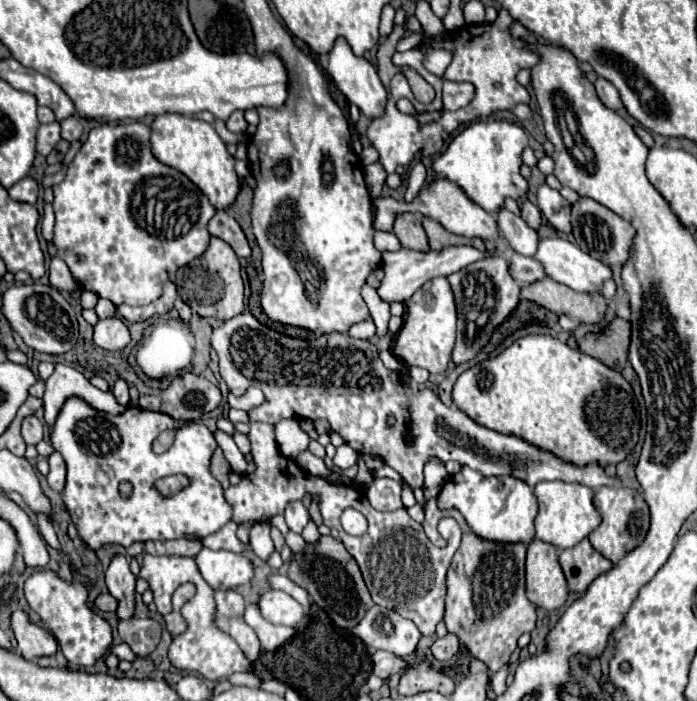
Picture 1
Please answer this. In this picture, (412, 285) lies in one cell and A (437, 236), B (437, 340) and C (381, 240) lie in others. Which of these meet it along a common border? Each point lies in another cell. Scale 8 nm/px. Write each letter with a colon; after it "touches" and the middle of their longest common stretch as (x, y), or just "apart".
A: touches (459, 246)
B: touches (423, 284)
C: touches (392, 251)

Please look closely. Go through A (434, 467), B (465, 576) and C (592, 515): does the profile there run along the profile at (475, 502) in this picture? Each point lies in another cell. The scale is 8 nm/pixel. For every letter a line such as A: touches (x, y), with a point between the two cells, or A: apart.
A: touches (442, 487)
B: touches (471, 528)
C: touches (537, 511)

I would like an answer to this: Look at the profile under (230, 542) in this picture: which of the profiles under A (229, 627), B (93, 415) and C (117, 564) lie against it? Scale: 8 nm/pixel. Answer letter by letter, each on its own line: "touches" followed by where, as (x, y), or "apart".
A: apart
B: touches (216, 531)
C: apart

